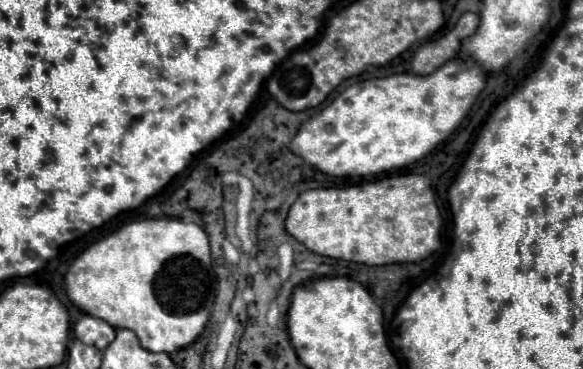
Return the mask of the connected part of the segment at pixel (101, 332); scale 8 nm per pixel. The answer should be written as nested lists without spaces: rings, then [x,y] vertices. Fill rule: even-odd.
[[[81,316],[75,326],[73,326],[73,334],[85,342],[91,344],[99,350],[105,350],[113,340],[115,340],[115,328],[109,326],[105,320],[95,318],[95,316]]]

